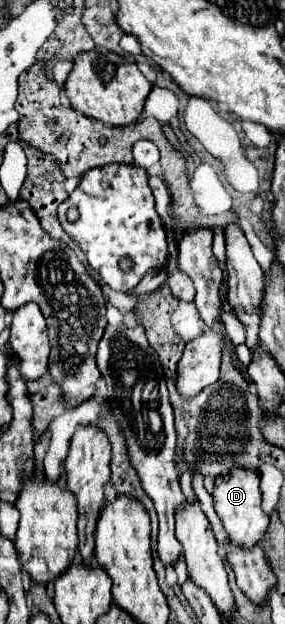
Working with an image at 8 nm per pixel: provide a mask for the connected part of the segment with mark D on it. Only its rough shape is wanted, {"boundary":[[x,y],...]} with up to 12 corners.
{"boundary":[[259,475],[215,479],[215,511],[229,539],[251,549],[267,533]]}

